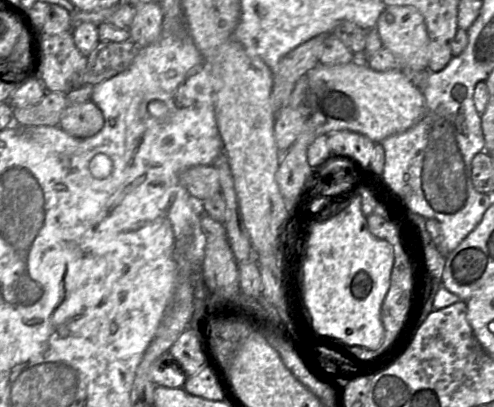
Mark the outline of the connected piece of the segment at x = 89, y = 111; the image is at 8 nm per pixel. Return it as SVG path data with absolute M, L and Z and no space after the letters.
M92 101L67 105L59 122L59 127L68 135L81 139L94 136L103 126L102 112Z

